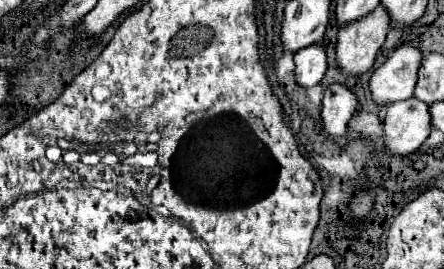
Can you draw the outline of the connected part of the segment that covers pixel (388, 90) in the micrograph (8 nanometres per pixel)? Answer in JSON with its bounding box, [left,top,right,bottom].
[370,45,422,105]

